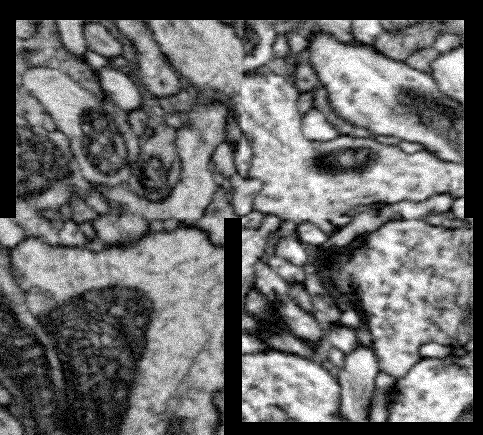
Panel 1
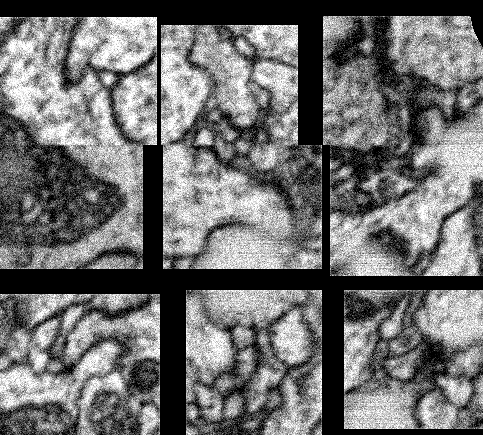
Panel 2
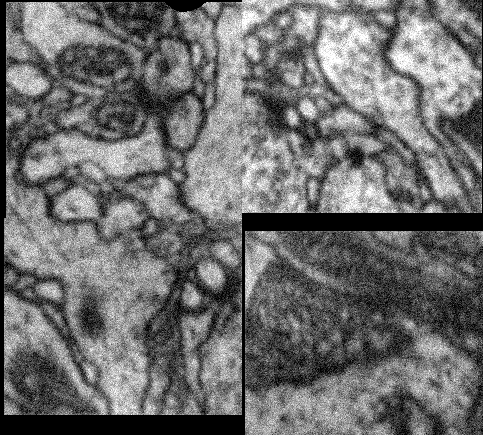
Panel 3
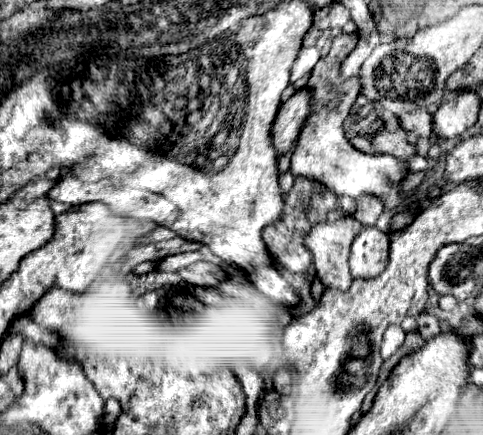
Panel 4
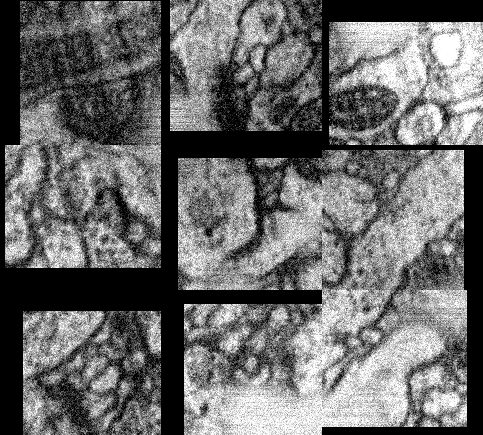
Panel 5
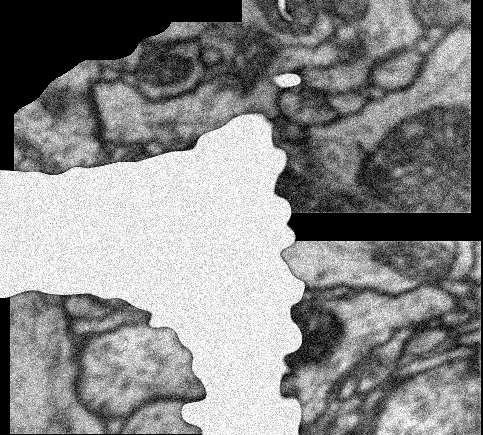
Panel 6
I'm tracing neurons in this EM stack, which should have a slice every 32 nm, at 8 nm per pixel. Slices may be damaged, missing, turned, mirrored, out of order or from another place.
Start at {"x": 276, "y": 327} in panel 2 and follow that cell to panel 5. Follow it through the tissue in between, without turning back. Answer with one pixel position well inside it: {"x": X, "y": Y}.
{"x": 325, "y": 255}

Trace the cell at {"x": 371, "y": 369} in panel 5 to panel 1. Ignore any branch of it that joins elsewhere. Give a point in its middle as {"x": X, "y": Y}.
{"x": 397, "y": 99}

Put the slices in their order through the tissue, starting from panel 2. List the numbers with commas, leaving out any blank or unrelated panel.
2, 6, 4, 1, 3, 5

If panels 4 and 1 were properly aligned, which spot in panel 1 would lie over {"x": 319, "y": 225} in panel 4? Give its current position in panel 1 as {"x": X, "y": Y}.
{"x": 236, "y": 213}

